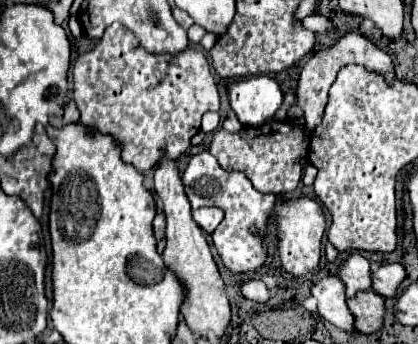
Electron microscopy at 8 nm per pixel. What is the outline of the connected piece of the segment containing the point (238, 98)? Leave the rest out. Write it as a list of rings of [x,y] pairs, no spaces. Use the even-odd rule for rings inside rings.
[[[270,76],[242,78],[226,86],[228,102],[244,126],[260,126],[274,118],[284,94]]]

